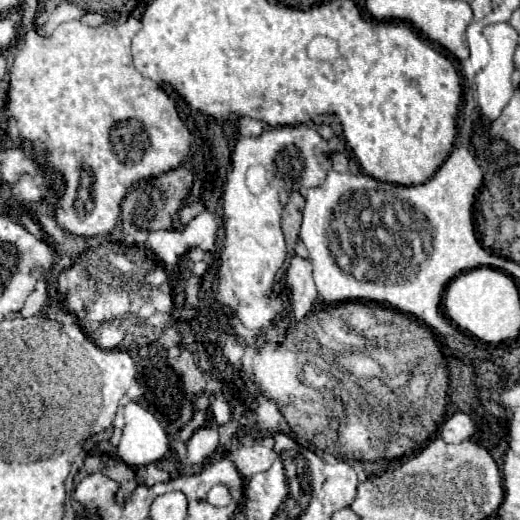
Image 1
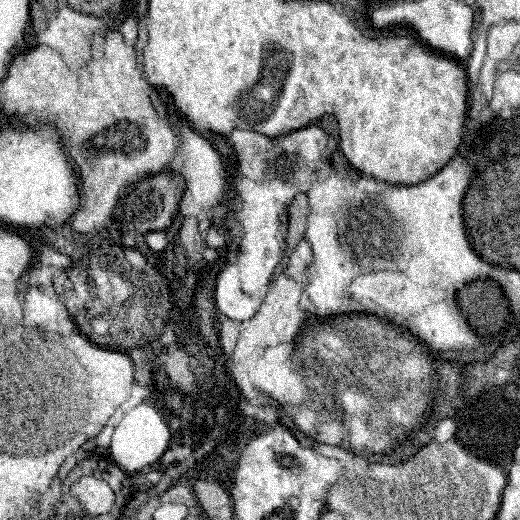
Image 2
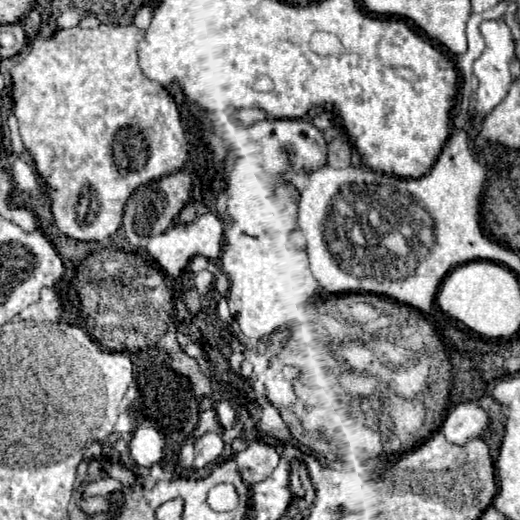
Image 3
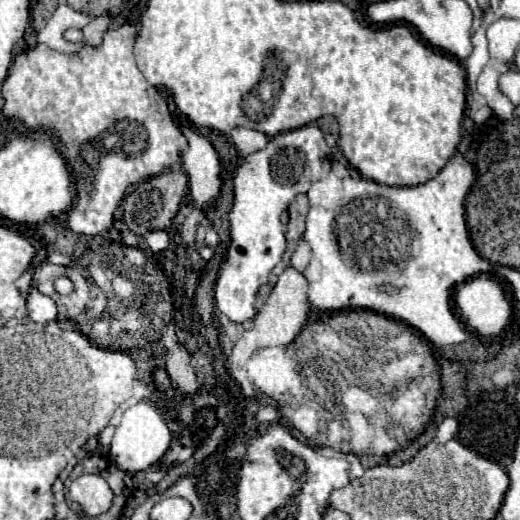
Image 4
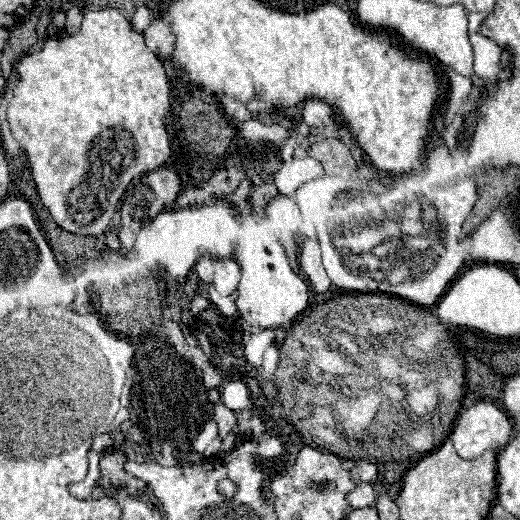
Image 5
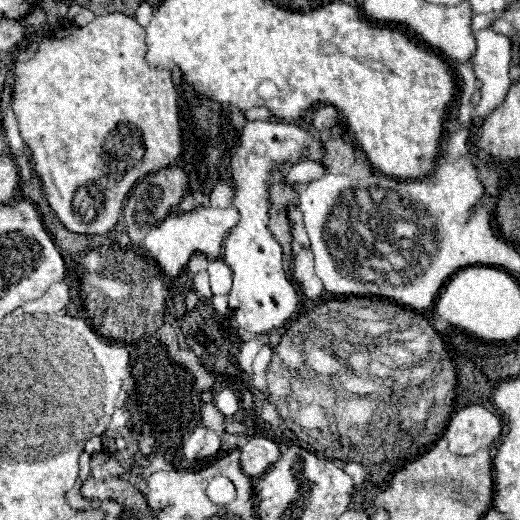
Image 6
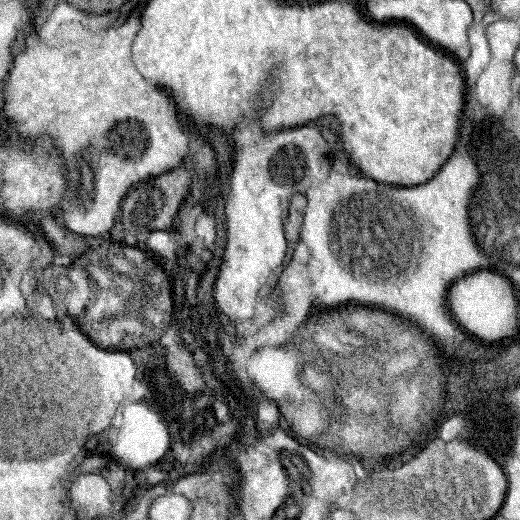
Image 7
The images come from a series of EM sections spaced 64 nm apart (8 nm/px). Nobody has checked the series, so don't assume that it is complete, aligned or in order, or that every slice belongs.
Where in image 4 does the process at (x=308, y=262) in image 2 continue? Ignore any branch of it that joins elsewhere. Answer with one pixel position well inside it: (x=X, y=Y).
(x=302, y=255)

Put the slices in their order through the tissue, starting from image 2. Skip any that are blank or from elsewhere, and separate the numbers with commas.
2, 4, 7, 1, 3, 6, 5

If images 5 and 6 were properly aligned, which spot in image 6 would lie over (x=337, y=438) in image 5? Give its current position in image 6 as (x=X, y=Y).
(x=331, y=440)

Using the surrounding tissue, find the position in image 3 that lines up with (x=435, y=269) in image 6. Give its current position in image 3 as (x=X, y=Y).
(x=433, y=264)

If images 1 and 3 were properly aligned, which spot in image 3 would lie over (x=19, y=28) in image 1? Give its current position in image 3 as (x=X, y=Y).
(x=21, y=33)

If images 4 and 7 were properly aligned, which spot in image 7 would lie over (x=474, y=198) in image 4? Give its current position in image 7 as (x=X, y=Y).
(x=474, y=198)

